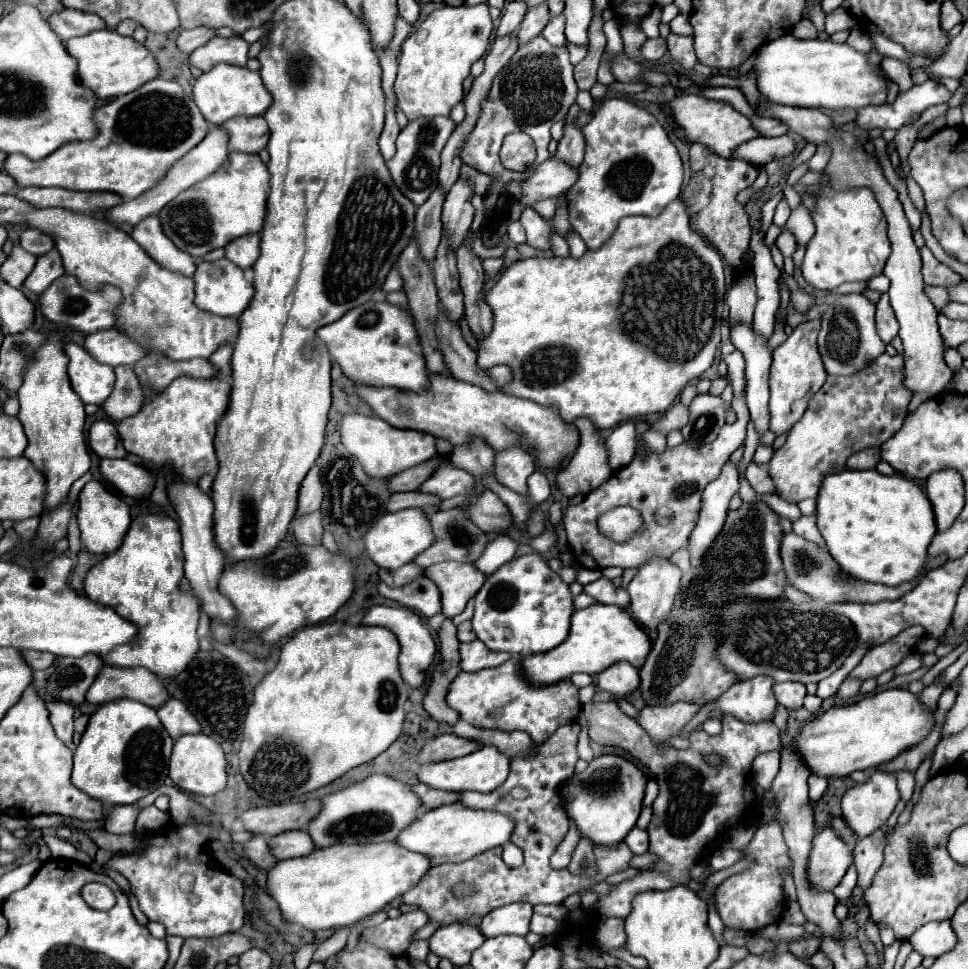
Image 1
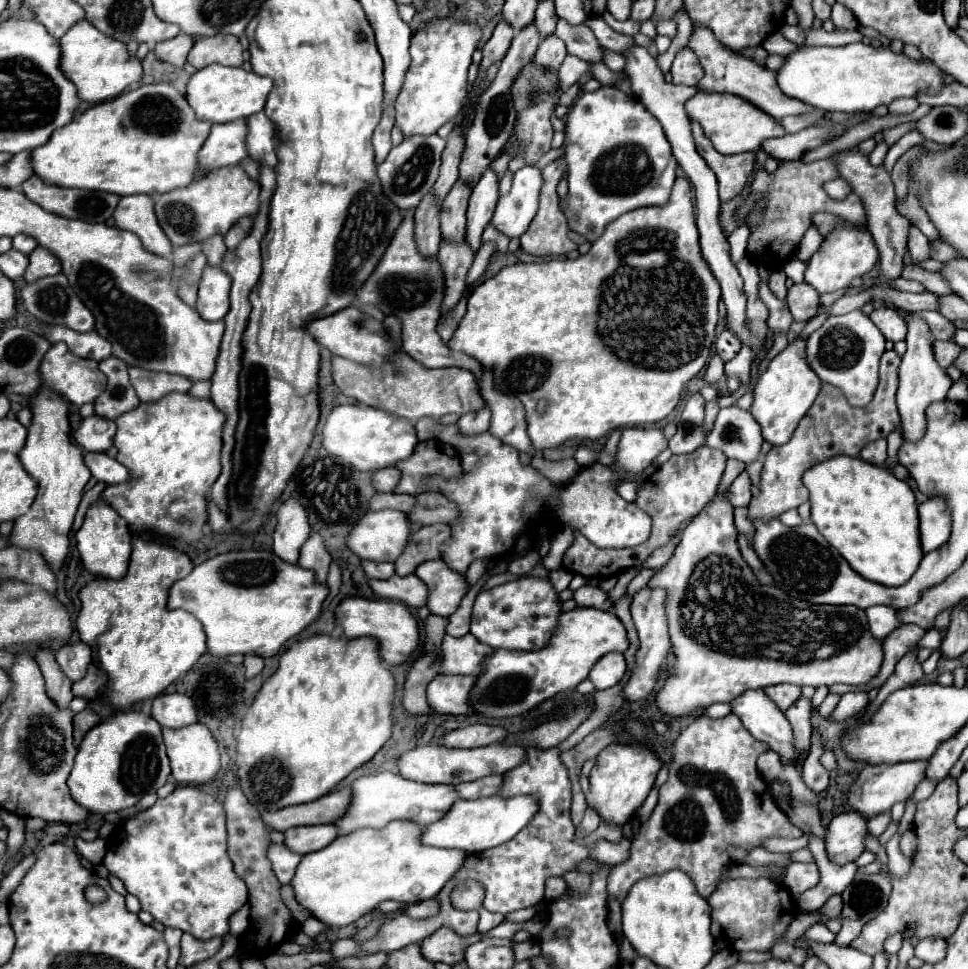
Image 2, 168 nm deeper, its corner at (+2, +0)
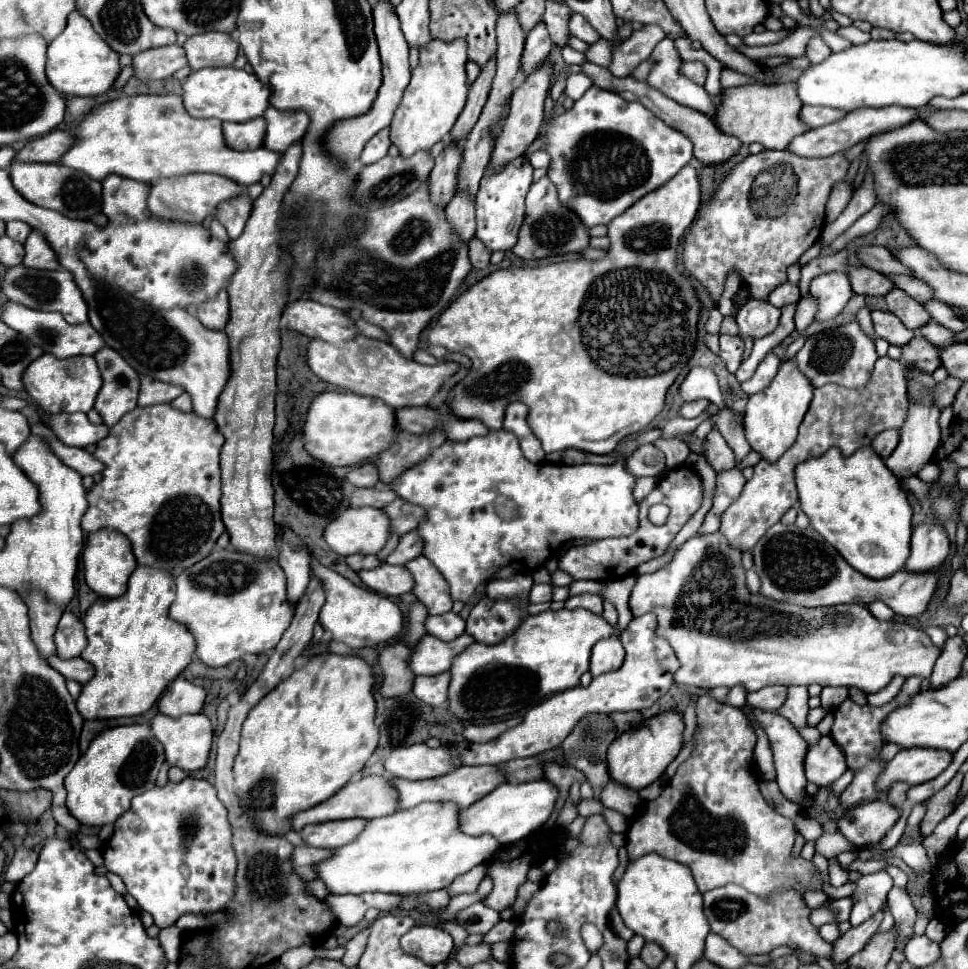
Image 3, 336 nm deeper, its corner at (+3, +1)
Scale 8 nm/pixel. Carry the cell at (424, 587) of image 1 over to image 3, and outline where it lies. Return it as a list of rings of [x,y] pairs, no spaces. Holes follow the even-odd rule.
[[[383,564],[377,570],[363,570],[359,572],[359,576],[369,590],[383,594],[383,596],[391,596],[391,598],[407,594],[415,586],[413,574],[409,574],[405,566]]]

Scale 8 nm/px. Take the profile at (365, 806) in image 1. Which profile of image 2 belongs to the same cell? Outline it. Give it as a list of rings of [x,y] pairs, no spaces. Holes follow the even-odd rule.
[[[384,771],[378,775],[368,775],[360,777],[352,783],[352,805],[350,811],[336,821],[340,827],[340,835],[348,835],[356,829],[362,827],[372,827],[372,829],[382,829],[394,819],[412,819],[420,825],[430,825],[458,801],[458,791],[454,785],[422,785],[416,781],[408,781],[396,773]]]

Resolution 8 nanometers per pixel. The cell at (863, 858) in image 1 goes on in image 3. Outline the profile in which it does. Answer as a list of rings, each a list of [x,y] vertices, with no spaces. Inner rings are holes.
[[[895,782],[891,786],[891,792],[887,794],[887,804],[893,804],[893,808],[901,808],[905,802],[905,794],[907,794],[907,786],[905,782]]]

